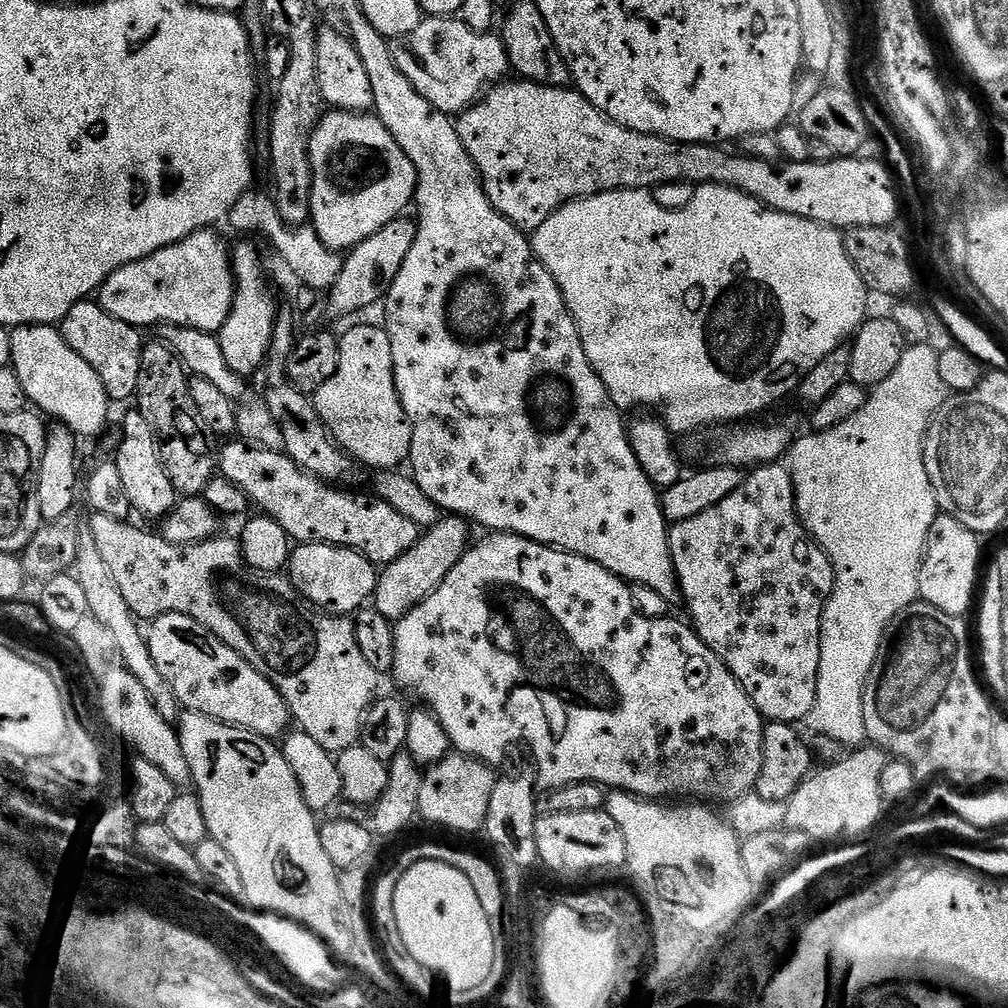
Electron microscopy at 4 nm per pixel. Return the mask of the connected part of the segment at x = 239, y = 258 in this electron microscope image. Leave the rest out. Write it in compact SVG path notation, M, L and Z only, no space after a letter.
M240 244L231 249L232 274L236 277L236 297L232 303L232 313L219 330L222 358L226 358L226 366L239 376L251 378L256 371L265 367L272 331L276 321L278 305L268 289L268 276L264 273L264 260L260 252L252 244Z

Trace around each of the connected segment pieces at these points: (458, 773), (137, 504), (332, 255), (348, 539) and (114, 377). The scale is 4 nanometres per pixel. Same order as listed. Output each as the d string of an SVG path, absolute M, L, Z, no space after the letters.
M450 754L440 764L436 764L424 772L422 782L422 794L418 794L418 816L422 821L429 820L440 828L449 828L452 832L476 832L485 827L487 812L490 810L490 798L495 790L498 781L497 774L489 765L483 764L480 760L471 760L469 756Z
M131 410L124 416L124 437L116 448L114 461L118 468L119 477L126 495L130 497L130 506L138 517L145 516L148 520L159 521L172 511L178 503L178 493L170 482L166 470L160 461L160 445L156 438L156 431L142 418L138 410Z
M256 190L248 191L232 207L226 224L236 232L261 232L276 247L277 254L284 259L284 264L292 271L293 278L301 280L299 283L303 287L311 288L317 294L327 293L338 278L341 257L321 242L315 228L311 226L293 229L285 227L278 214L278 206L271 195L259 196Z
M239 438L225 444L228 445L218 452L219 475L229 480L255 507L257 504L260 507L257 509L263 515L278 522L278 526L286 530L289 541L297 545L329 544L335 548L353 548L372 564L387 566L402 558L421 538L420 527L410 522L410 518L398 514L398 510L394 510L394 506L390 506L385 500L378 500L371 494L351 496L350 493L343 492L343 487L333 486L316 476L311 476L309 472L303 472L283 450L253 446Z
M84 300L58 325L59 332L69 344L70 350L92 366L102 380L106 394L112 402L131 401L138 390L138 370L142 366L142 350L146 340L141 329L106 314L99 303Z

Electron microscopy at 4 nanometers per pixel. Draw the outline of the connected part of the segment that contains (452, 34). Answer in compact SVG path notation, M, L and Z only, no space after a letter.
M451 16L421 19L412 33L392 44L392 61L430 106L449 114L465 112L481 99L485 89L501 83L510 72L504 41L499 35L475 32Z

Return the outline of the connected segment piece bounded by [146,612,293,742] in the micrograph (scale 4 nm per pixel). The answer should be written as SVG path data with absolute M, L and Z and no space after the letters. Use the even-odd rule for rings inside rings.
M167 612L151 621L146 635L150 658L154 658L154 666L158 666L170 690L174 690L174 698L181 709L244 728L273 742L289 731L288 724L293 723L292 711L276 687L197 620L186 614Z

